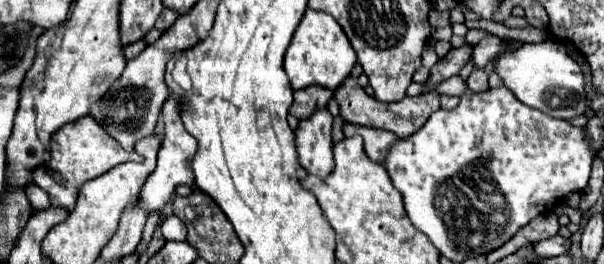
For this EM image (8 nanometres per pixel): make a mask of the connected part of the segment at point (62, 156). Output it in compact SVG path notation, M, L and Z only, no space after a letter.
M89 115L77 119L75 123L63 125L51 139L51 159L33 171L33 181L49 193L51 205L67 211L75 209L77 193L85 181L91 181L109 169L125 163L143 159L135 151L125 151L95 119Z

